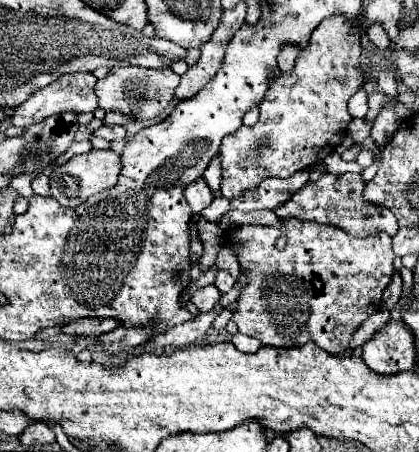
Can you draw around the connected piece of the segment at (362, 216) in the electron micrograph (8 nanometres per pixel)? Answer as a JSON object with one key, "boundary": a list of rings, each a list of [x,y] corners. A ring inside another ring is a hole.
{"boundary":[[[324,173],[318,181],[306,183],[290,201],[280,205],[274,213],[278,219],[302,219],[302,221],[314,221],[314,223],[326,223],[334,225],[338,229],[344,229],[352,237],[366,237],[366,235],[378,235],[378,233],[388,233],[394,235],[398,231],[398,221],[394,213],[390,213],[384,207],[370,205],[362,199],[362,189],[364,181],[358,173],[344,173],[344,175],[332,175]]]}

